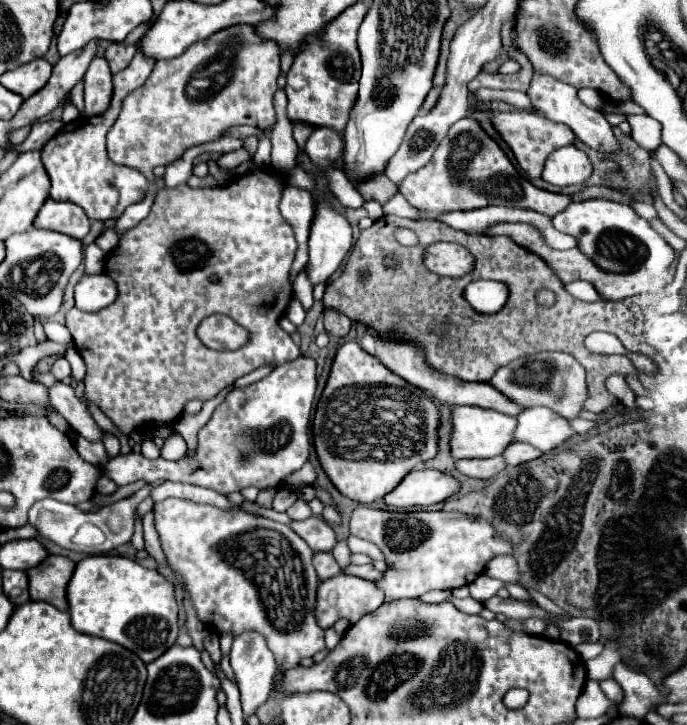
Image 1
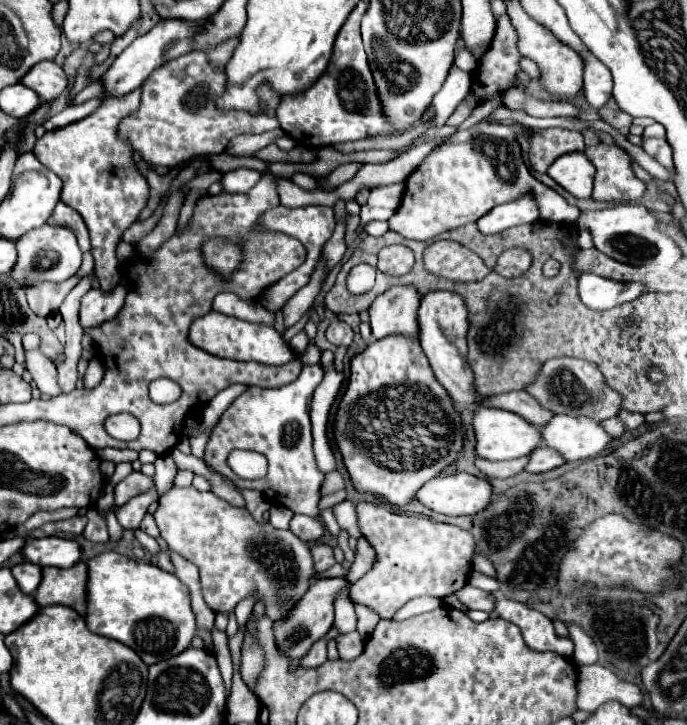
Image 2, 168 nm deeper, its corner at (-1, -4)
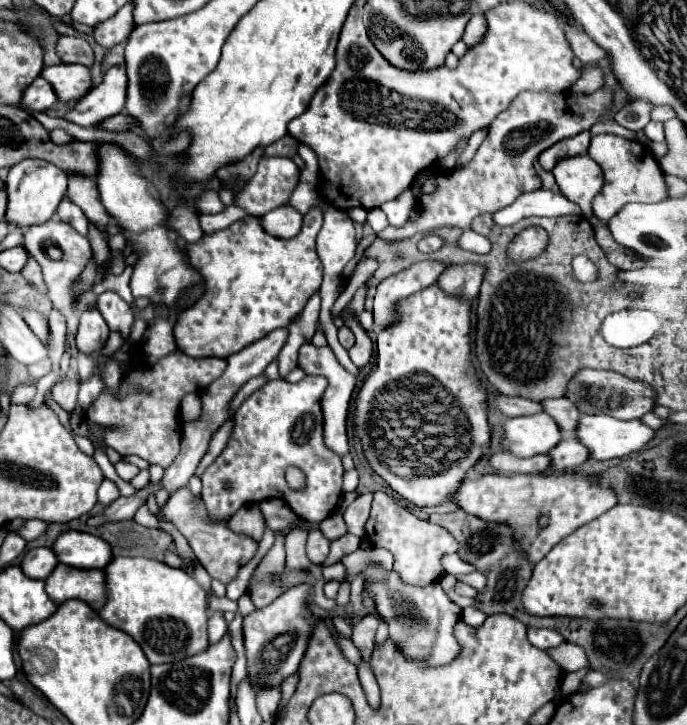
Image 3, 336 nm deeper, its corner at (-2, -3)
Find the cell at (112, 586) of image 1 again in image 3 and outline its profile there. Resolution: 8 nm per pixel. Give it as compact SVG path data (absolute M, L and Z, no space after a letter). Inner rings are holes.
M113 557L103 571L107 581L107 603L99 615L107 625L131 635L149 663L173 663L207 649L207 599L193 575L145 557Z

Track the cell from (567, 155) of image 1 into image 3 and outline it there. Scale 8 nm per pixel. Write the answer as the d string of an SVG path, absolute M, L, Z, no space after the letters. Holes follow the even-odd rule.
M589 155L565 157L555 165L553 175L561 193L581 207L583 217L593 227L603 227L603 221L593 213L591 207L593 197L603 187L603 173L599 165Z

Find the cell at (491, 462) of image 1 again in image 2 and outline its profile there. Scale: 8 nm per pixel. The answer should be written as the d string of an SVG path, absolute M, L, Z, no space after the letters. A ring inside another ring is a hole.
M476 458L476 468L488 478L516 476L518 472L526 468L526 464L528 464L528 458L516 458L516 460L506 460L506 462L492 462L484 458Z

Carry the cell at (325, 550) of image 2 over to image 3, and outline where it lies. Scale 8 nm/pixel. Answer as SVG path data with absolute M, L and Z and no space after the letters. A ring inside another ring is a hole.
M311 529L307 539L307 557L311 559L311 563L321 565L329 555L329 545L331 541L319 529Z

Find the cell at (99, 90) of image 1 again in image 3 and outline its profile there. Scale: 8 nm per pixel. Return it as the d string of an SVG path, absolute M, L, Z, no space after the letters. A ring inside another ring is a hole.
M131 1L131 3L127 3L123 9L119 9L115 17L99 23L99 25L95 27L93 37L95 37L95 41L97 41L101 47L111 49L111 47L115 47L117 43L125 41L125 39L131 35L133 27L135 27L135 23L133 23L133 1Z

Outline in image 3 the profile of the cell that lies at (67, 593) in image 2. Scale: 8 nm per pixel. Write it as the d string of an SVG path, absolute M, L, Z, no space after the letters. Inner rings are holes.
M57 565L45 579L45 591L57 605L69 599L79 599L99 611L107 599L105 573L99 569L75 569Z

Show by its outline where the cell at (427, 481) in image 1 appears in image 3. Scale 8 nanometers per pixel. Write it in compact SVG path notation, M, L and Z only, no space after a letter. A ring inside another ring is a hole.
M581 473L559 475L483 475L479 479L465 479L459 491L451 495L453 503L481 519L505 521L515 531L517 545L525 551L529 561L539 563L555 543L571 535L571 531L589 523L617 503L617 497L599 487Z

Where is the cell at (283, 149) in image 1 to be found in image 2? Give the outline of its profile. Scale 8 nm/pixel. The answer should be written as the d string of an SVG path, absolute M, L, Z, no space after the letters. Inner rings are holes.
M297 173L292 176L291 180L301 188L307 190L317 189L316 180L311 175L302 175Z

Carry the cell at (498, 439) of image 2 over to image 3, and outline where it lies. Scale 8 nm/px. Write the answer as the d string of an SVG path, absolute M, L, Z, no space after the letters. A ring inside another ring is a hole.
M547 413L513 417L503 425L501 449L517 457L549 453L561 439L561 431Z

